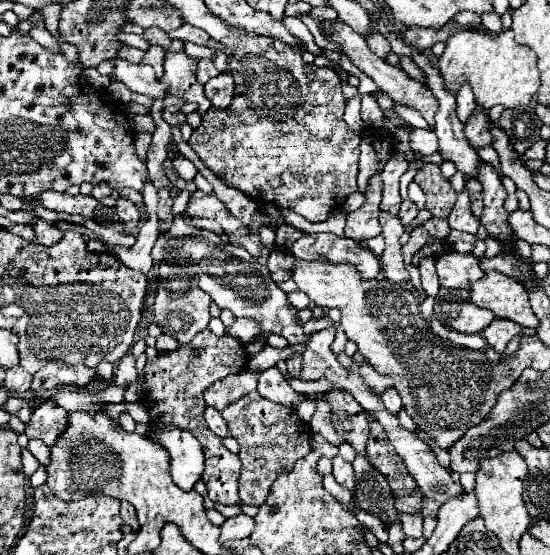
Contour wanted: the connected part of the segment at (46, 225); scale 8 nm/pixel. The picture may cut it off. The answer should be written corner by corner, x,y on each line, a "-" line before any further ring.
42,218
34,220
30,226
34,228
36,242
40,242
40,244
50,246
50,244
56,244
56,242
62,238
62,232
60,232
60,230
56,230
52,222
46,222
46,220
42,220

